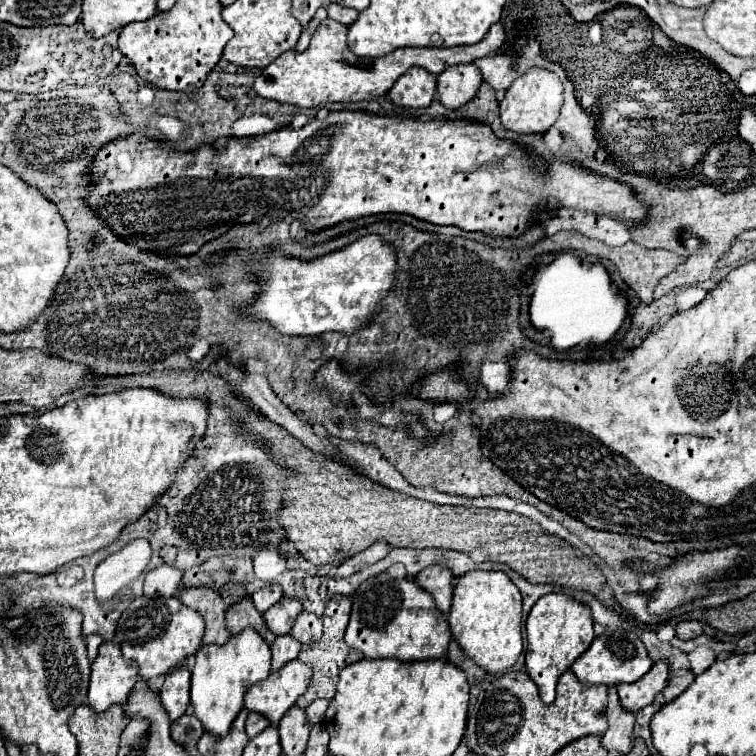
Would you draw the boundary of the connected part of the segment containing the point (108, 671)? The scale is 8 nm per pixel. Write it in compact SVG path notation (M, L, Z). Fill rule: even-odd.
M104 641L98 657L92 663L88 703L96 713L106 711L110 705L124 705L128 693L138 681L138 665L122 657L120 645Z

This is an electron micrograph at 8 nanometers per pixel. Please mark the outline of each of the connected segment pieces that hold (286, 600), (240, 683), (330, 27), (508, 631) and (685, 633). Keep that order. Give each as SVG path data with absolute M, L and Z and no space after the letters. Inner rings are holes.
M282 597L278 603L274 603L266 613L264 613L264 621L268 625L268 629L276 635L286 635L292 629L294 619L300 615L302 611L302 603L298 599L292 597Z
M244 629L240 635L232 635L226 645L202 645L196 651L196 665L192 669L192 705L194 705L194 715L202 721L202 727L214 735L226 735L232 721L244 707L244 693L258 681L266 679L270 675L270 647L268 643L260 637L256 629Z
M332 19L322 21L318 31L314 33L310 47L304 53L286 51L274 63L262 69L262 75L254 83L254 91L260 97L276 99L280 103L290 103L296 107L320 107L326 101L342 101L342 103L356 103L356 101L372 101L380 95L386 95L394 81L412 67L422 67L432 75L440 75L446 67L458 63L472 63L480 57L494 55L506 41L506 29L502 23L496 23L486 39L478 41L478 45L470 47L434 47L434 49L396 49L386 57L358 57L350 53L346 47L346 27L342 23L334 23Z
M470 571L458 577L452 609L448 615L450 631L464 653L490 673L508 671L522 653L522 597L518 587L504 571Z
M680 621L680 623L676 625L676 635L678 635L680 639L694 639L694 637L698 637L700 633L702 633L702 627L700 627L698 621Z

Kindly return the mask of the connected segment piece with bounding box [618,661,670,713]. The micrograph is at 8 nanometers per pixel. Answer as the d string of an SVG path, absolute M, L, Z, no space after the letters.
M656 661L652 665L652 669L638 681L634 683L618 683L618 695L620 695L620 703L626 711L640 711L642 707L650 705L654 701L654 697L658 693L662 693L662 689L668 683L668 665L666 661Z

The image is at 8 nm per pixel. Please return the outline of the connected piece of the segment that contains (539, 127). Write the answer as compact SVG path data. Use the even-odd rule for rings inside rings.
M530 69L518 77L512 87L506 91L506 97L500 103L500 121L504 129L516 133L546 133L558 119L562 107L562 83L548 69Z

